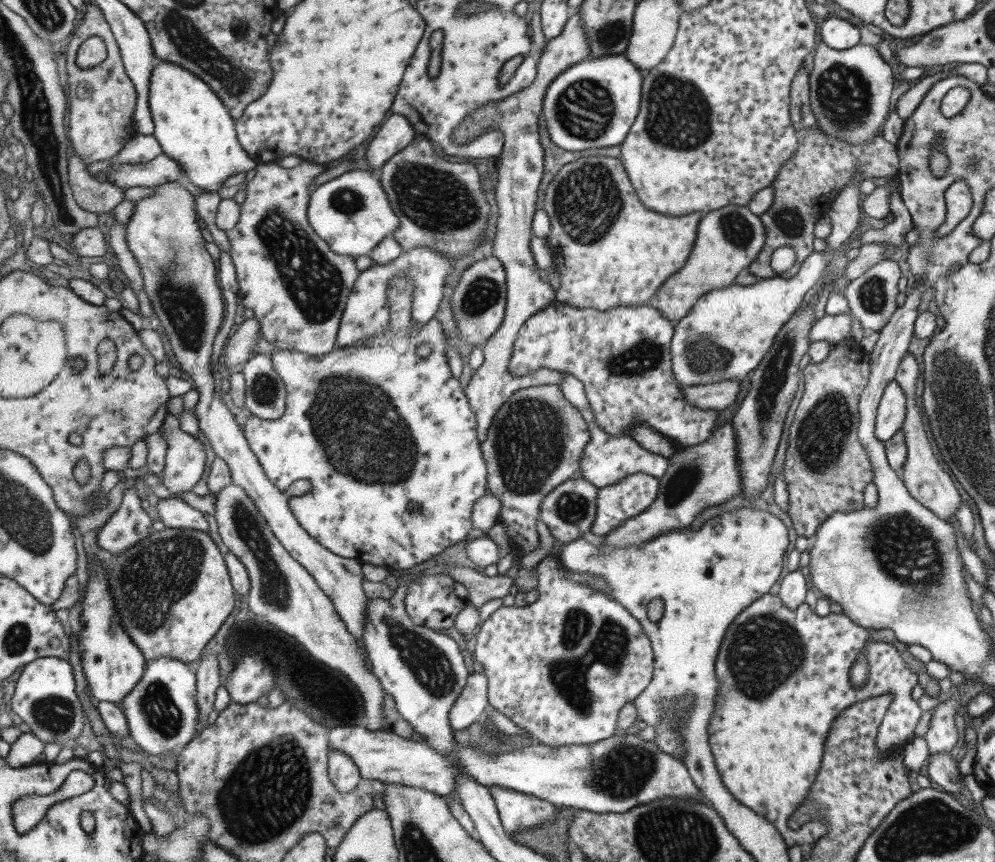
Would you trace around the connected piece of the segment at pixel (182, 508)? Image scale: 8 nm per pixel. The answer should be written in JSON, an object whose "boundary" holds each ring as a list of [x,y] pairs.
{"boundary":[[[178,496],[157,501],[157,516],[167,528],[190,528],[208,532],[203,513],[187,505]]]}

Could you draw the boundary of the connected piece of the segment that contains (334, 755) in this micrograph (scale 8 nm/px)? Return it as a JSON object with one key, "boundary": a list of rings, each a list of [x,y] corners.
{"boundary":[[[327,746],[326,771],[331,784],[339,792],[351,792],[359,782],[355,763],[341,751],[329,749]]]}

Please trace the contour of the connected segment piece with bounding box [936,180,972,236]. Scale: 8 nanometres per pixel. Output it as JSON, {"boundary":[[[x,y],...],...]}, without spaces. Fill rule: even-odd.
{"boundary":[[[956,180],[944,192],[946,216],[943,224],[936,230],[937,236],[945,236],[959,223],[971,208],[969,189],[962,180]]]}

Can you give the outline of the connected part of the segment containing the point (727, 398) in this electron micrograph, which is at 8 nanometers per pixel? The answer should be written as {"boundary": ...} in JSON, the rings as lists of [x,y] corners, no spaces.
{"boundary":[[[727,379],[708,385],[682,386],[680,391],[684,399],[700,409],[722,411],[735,400],[739,390],[739,383],[735,379]]]}

